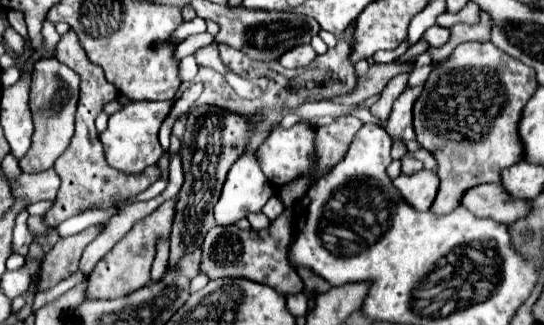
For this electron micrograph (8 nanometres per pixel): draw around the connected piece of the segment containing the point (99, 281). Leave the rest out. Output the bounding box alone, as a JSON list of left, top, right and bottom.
[86,198,176,298]

